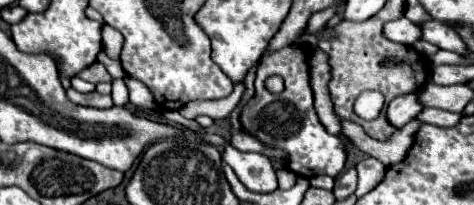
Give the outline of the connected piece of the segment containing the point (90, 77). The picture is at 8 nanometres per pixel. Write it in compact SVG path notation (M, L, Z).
M94 62L92 66L88 66L88 68L84 68L82 72L78 72L76 76L80 76L80 78L86 80L86 82L92 82L92 84L98 84L98 82L110 82L110 80L112 80L112 76L108 74L106 66L100 64L100 62Z

